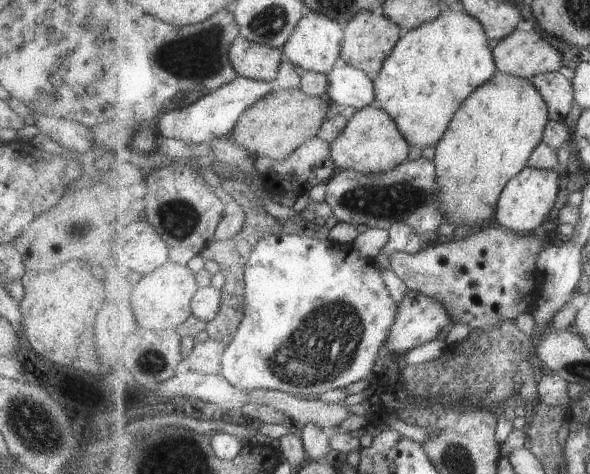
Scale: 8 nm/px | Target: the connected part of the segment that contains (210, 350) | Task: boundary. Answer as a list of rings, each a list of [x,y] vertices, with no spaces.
[[[209,338],[206,341],[197,342],[199,346],[193,350],[193,354],[185,360],[183,370],[199,371],[208,375],[217,375],[222,367],[222,356],[226,351],[225,343]]]

